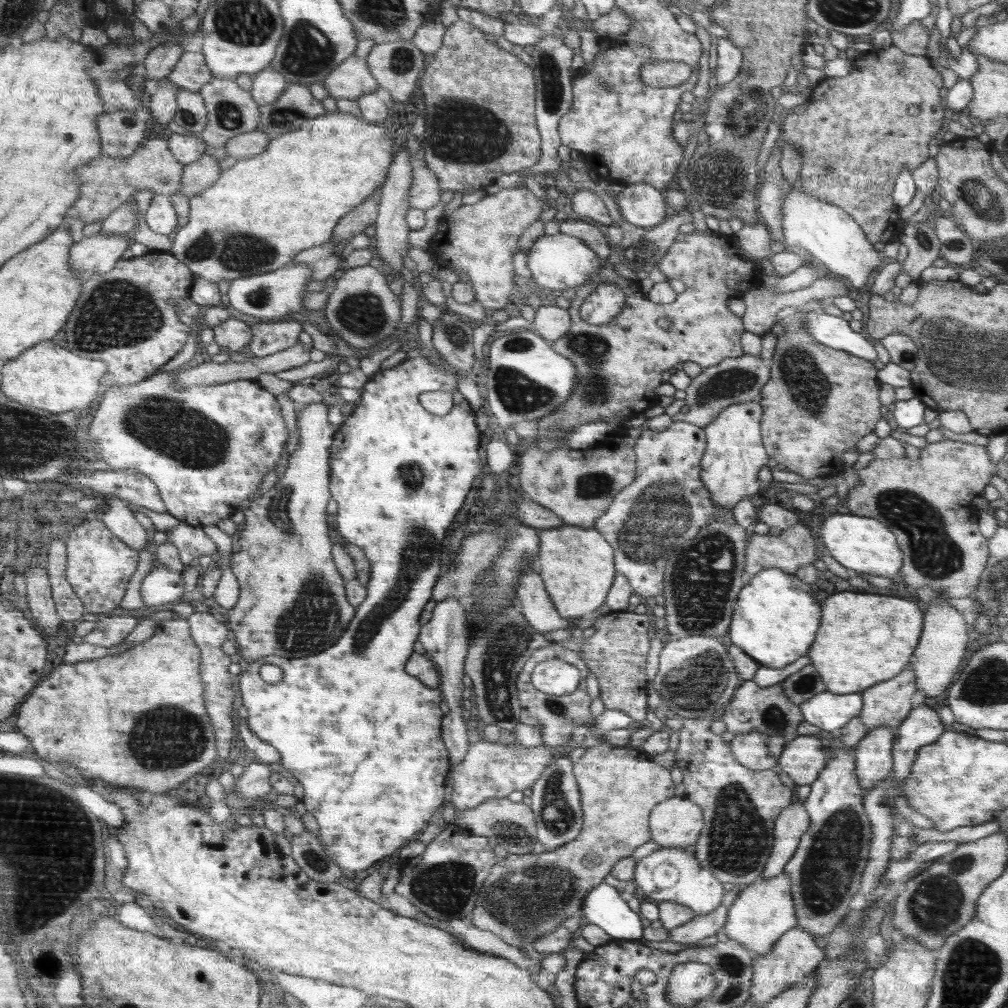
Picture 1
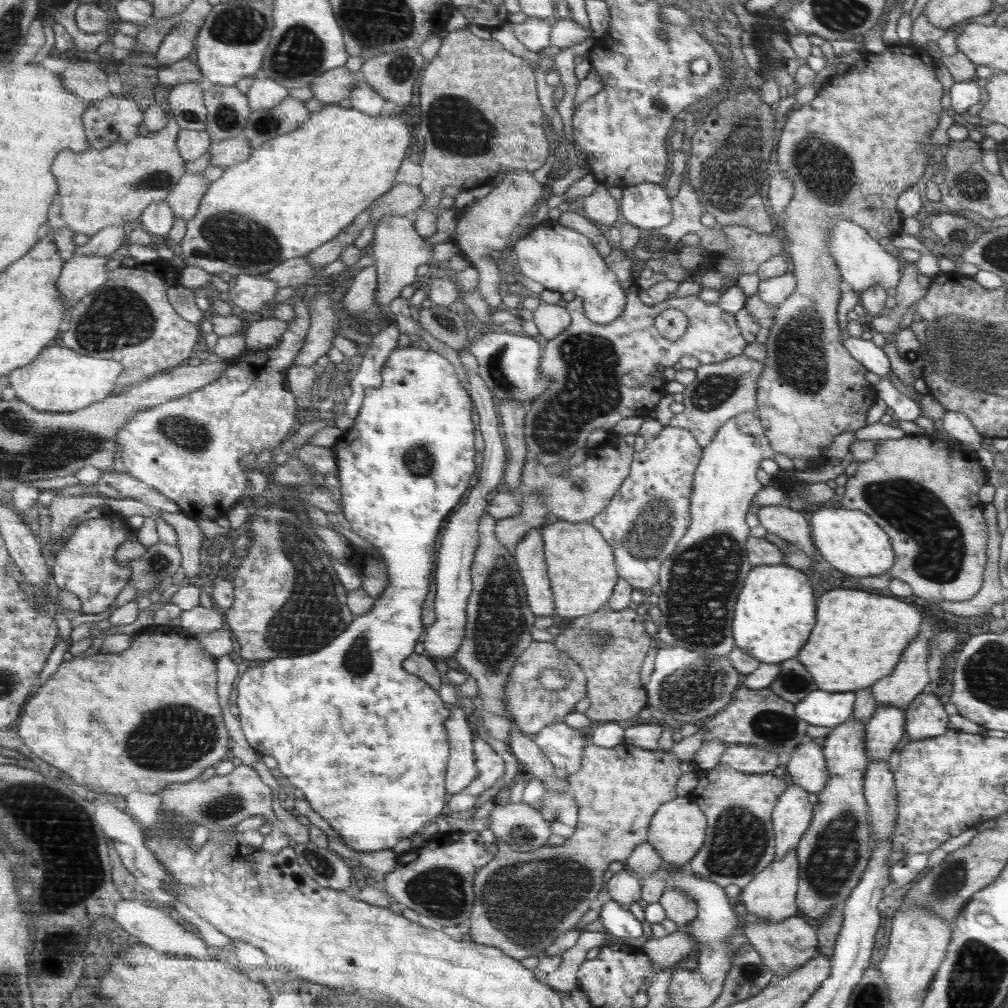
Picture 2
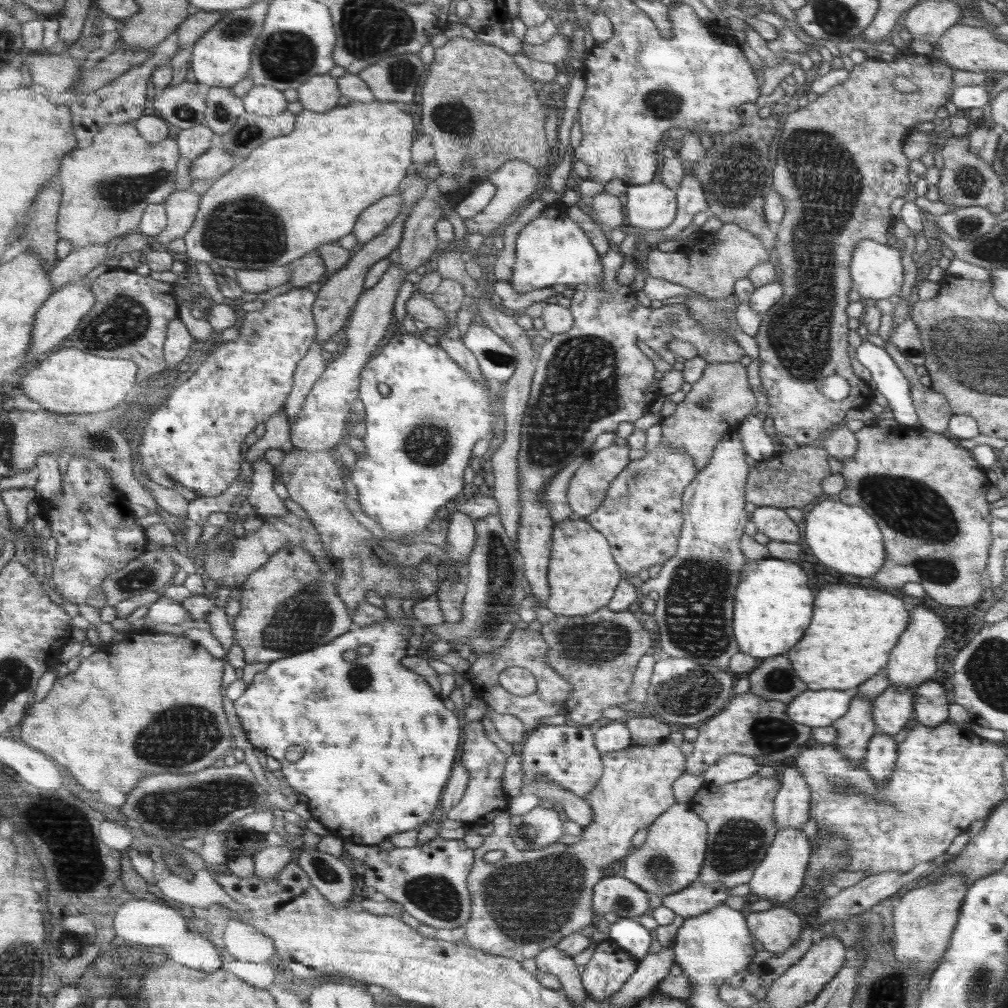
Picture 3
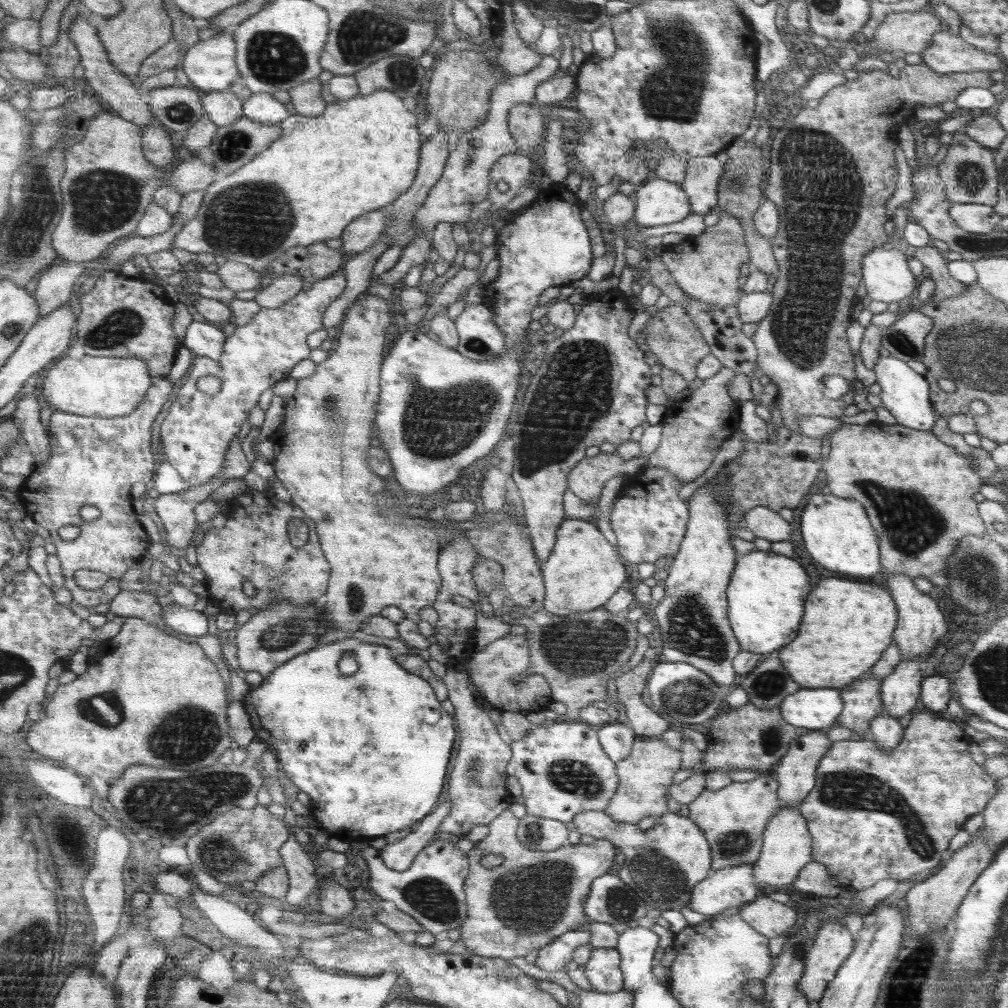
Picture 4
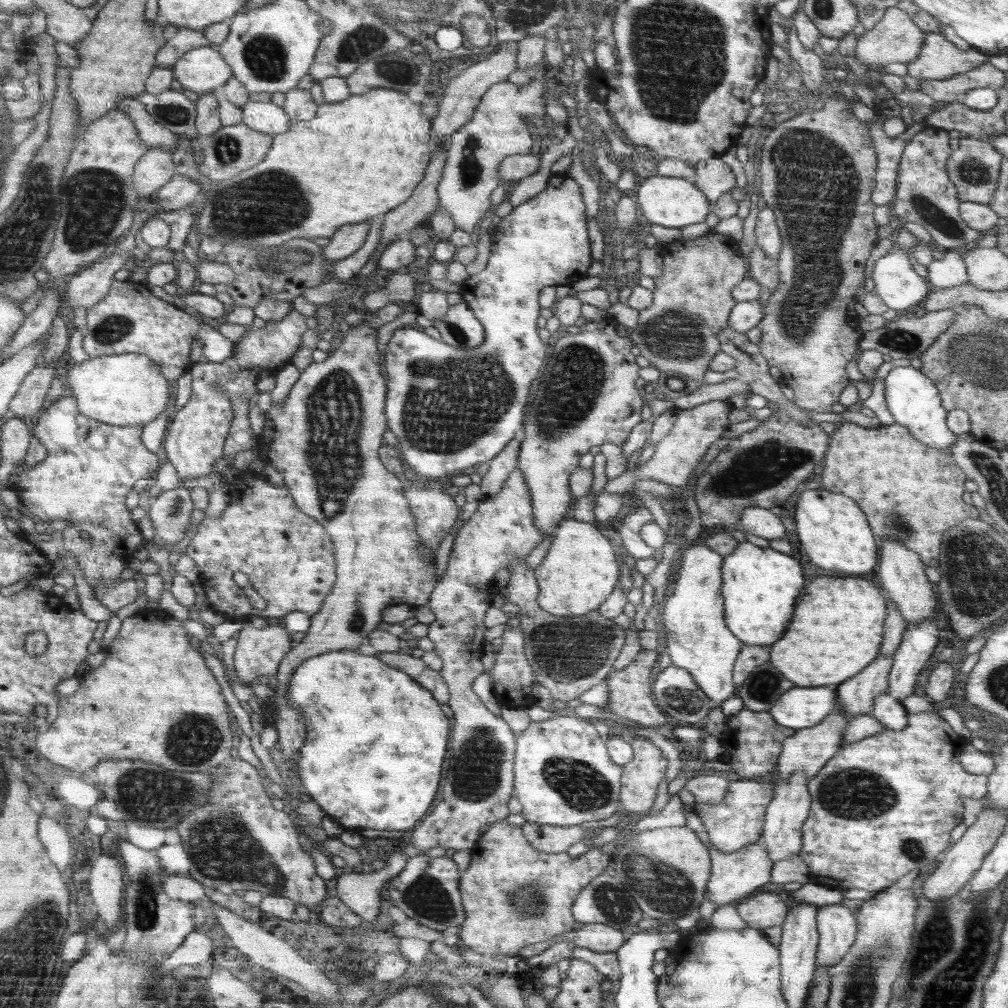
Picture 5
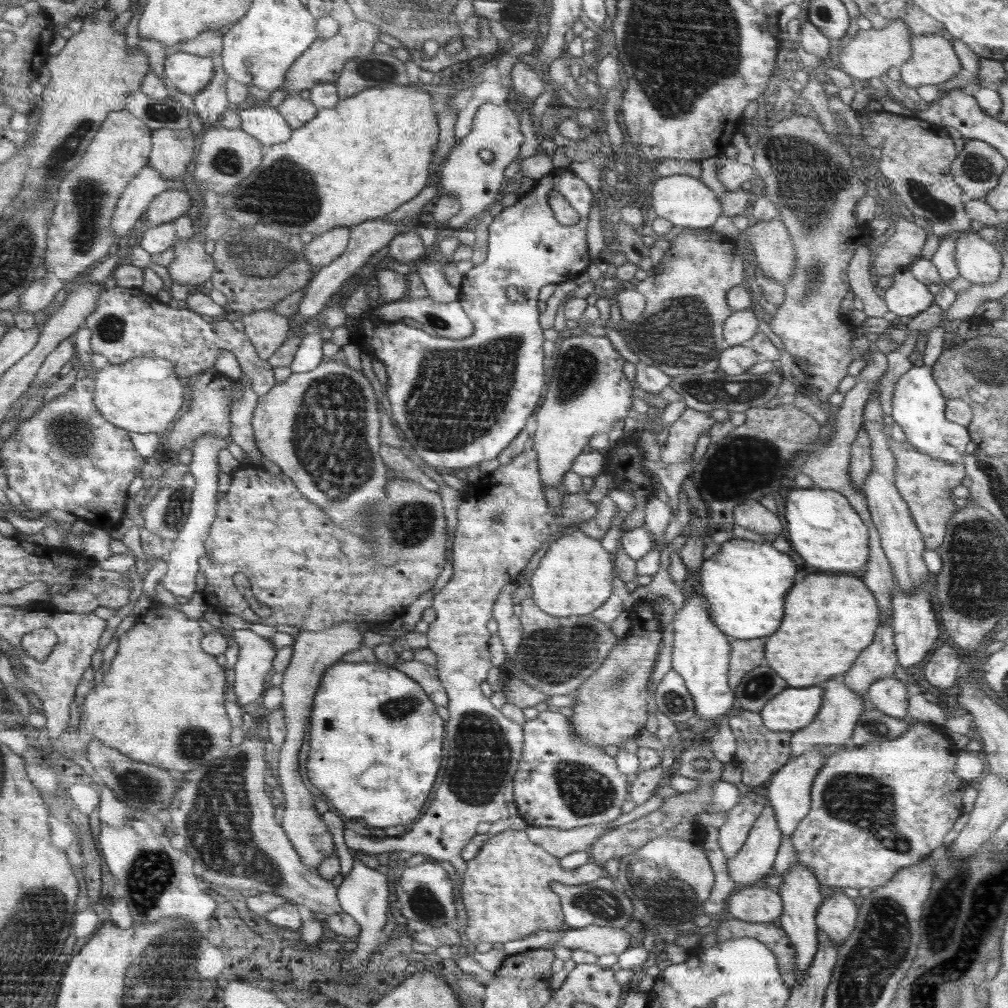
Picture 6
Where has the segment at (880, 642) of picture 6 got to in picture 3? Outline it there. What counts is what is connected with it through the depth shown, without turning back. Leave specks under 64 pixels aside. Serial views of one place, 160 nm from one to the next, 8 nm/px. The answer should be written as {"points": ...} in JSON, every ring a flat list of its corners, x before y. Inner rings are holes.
{"points":[[853,691,845,716,832,724,838,733,837,740,832,744,838,746,838,750,841,750,849,761,862,765,869,740,878,732,878,728,872,716,873,700,856,693]]}

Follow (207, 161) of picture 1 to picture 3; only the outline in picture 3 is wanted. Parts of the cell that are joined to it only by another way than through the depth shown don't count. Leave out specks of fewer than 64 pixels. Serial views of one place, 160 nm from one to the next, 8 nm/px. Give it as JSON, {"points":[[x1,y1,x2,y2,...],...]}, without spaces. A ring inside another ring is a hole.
{"points":[[191,187,174,191,174,194,163,203,168,215,168,224,160,234,152,237,152,242,166,246,173,240,183,237,196,218,200,199,200,194]]}

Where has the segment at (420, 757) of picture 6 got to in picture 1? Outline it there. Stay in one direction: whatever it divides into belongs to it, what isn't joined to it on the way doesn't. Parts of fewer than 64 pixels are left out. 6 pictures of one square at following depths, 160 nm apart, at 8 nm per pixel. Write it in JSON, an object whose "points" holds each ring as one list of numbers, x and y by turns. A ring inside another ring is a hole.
{"points":[[423,357,405,360,390,368,376,373,363,386,360,403,355,406,354,412,343,420,334,437,333,448,330,455,330,486,332,487,334,500,338,503,337,514,334,515,334,526,339,534,348,543,355,544,361,548,371,564,370,580,366,586,367,595,365,601,356,608,356,616,350,621,349,628,338,640,338,646,330,646,321,653,304,658,284,658,283,656,270,655,262,657,264,662,272,662,282,668,283,676,276,684,269,684,259,675,260,662,249,663,245,672,238,678,238,686,242,689,242,704,248,710,248,728,264,742,268,742,280,753,280,761,286,770,290,771,296,780,304,787,303,803,320,826,320,839,322,847,328,855,344,872,360,872,388,854,392,854,396,848,404,848,406,840,412,838,412,834,420,832,428,820,434,816,434,812,442,806,444,798,444,780,450,770,451,762,448,762,449,752,446,752,442,738,440,738,440,720,442,712,438,706,438,688,426,686,421,679,410,675,405,666,409,658,413,656,414,644,418,640,420,624,418,618,424,613,425,606,431,604,433,598,433,586,437,584,438,574,442,570,442,540,446,538,446,528,452,524,454,516,458,514,462,502,466,500,466,494,472,488,474,478,482,472,482,462,478,458,478,444,480,444,480,432,476,428,476,416,472,414,472,407,457,391,457,380,454,371,449,367,443,373,439,371,430,360],[446,391,453,392,453,408,446,416,436,416,426,412,420,405,419,396,423,392]]}

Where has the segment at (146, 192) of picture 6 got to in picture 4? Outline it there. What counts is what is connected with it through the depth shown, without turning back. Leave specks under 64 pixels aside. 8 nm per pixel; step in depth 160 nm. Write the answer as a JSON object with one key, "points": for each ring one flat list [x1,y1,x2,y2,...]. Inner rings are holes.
{"points":[[147,124,143,129,141,143,144,145,144,153,153,166,169,168,175,164,174,149,169,132,163,127]]}

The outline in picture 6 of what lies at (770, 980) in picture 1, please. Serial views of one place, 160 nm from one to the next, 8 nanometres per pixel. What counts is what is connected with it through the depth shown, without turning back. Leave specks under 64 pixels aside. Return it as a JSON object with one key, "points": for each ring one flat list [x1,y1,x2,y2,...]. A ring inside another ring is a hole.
{"points":[[750,885,737,888,729,896,726,912,746,922,772,923,783,913,782,901,776,889]]}

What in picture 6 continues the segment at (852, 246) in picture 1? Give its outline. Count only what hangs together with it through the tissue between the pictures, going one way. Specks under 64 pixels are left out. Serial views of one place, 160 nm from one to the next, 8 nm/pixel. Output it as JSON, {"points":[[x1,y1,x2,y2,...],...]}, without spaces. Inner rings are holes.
{"points":[[901,267,892,277,894,283,879,293,889,313,913,317,935,303,935,294,930,293,926,284,913,277,910,267]]}

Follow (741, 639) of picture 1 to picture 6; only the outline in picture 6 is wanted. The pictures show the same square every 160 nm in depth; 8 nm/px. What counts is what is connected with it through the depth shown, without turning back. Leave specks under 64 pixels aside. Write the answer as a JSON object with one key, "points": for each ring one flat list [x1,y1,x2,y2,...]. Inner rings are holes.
{"points":[[730,539,723,542,713,557,703,561,700,573,700,590,710,602,713,622,730,638,748,640,770,636,778,630,784,618,784,596,794,586,796,564,784,552,778,552,770,544,756,544,745,539]]}

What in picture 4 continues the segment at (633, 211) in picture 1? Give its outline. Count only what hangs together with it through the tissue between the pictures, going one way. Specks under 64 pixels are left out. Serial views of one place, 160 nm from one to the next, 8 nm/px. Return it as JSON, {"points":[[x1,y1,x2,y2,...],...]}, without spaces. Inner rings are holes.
{"points":[[658,177,647,179,636,187,632,198,635,202,633,216,643,227,672,224,691,215,691,204,681,183]]}

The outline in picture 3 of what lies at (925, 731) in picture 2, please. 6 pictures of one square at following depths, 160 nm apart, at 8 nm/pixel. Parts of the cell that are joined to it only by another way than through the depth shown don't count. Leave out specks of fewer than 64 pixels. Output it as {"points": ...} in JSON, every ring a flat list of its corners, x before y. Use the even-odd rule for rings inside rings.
{"points":[[932,679,914,689,913,721,927,727,941,725,948,719,948,698,944,684]]}

